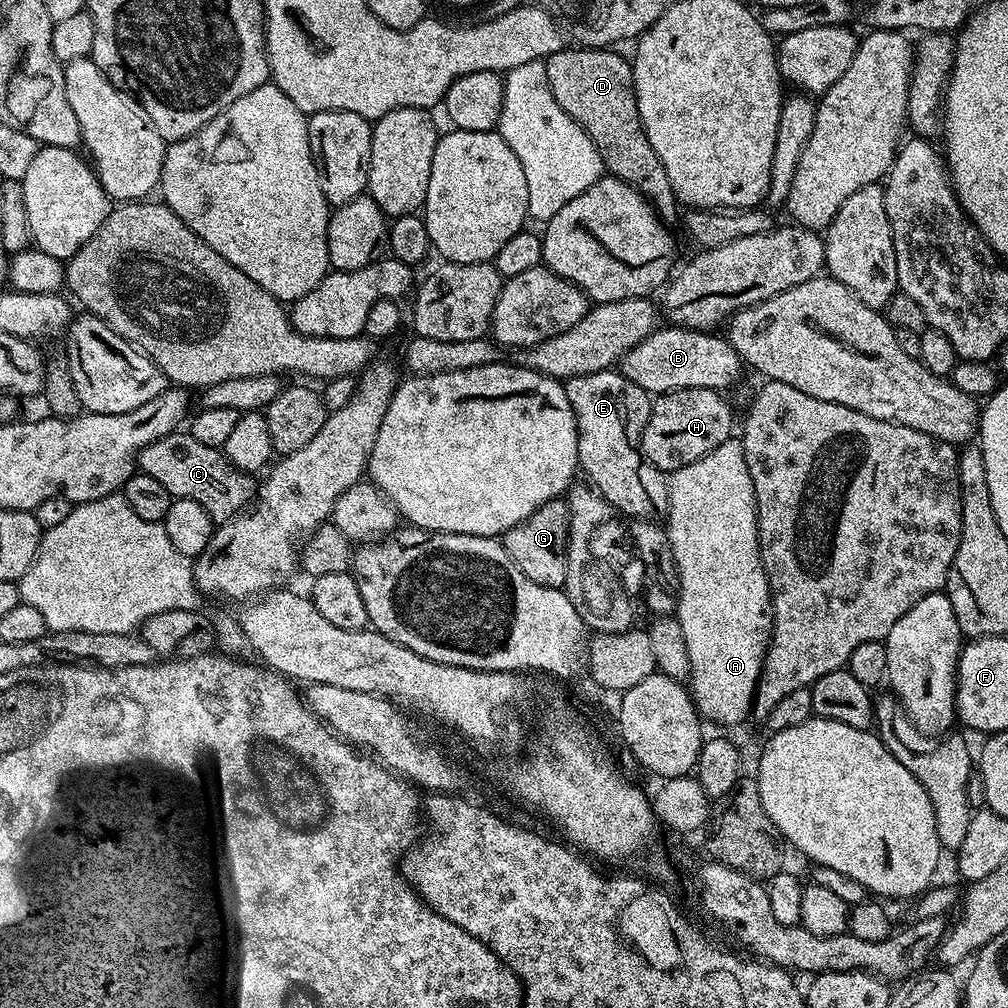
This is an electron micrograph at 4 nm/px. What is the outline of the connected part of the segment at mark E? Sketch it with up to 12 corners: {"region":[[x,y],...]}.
{"region":[[619,370],[563,381],[579,471],[632,520],[668,514],[640,448],[652,400]]}

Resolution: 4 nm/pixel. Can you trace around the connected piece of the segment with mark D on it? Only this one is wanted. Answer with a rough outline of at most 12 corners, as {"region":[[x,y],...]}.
{"region":[[565,46],[544,61],[605,173],[661,221],[678,201],[640,121],[631,63]]}

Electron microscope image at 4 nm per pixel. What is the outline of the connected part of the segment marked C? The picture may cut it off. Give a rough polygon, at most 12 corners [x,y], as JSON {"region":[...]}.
{"region":[[188,430],[140,452],[138,468],[214,522],[258,491],[249,473]]}

